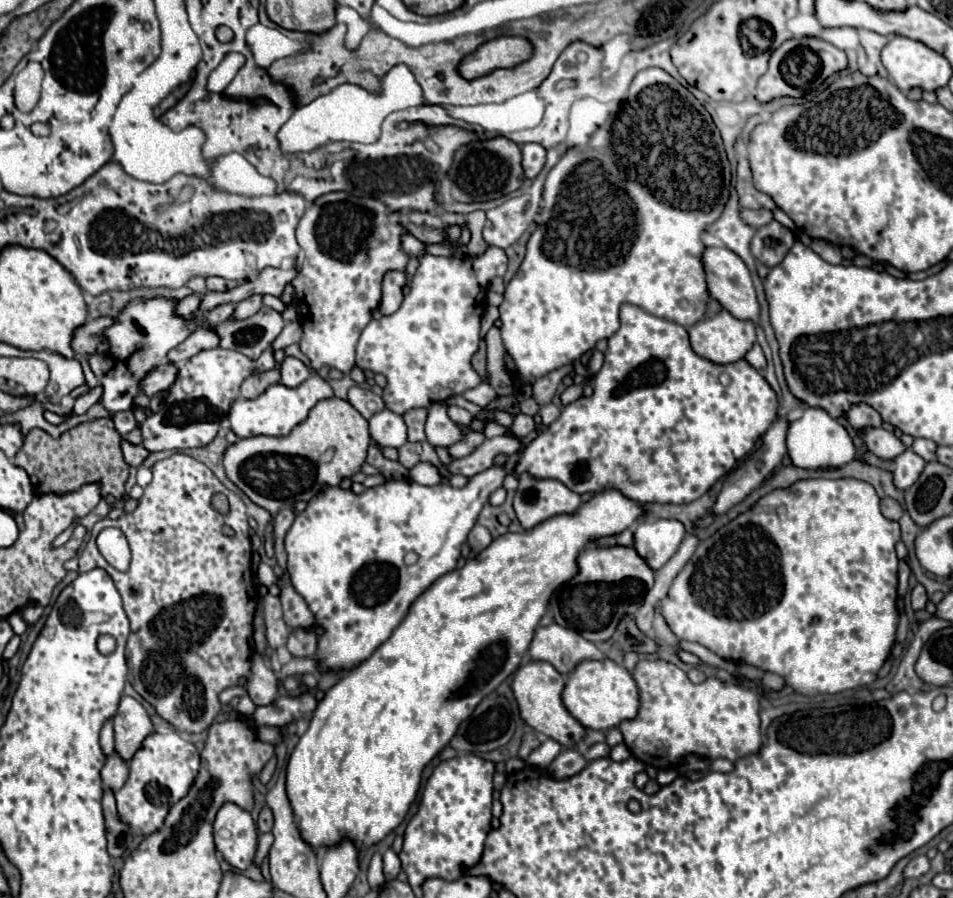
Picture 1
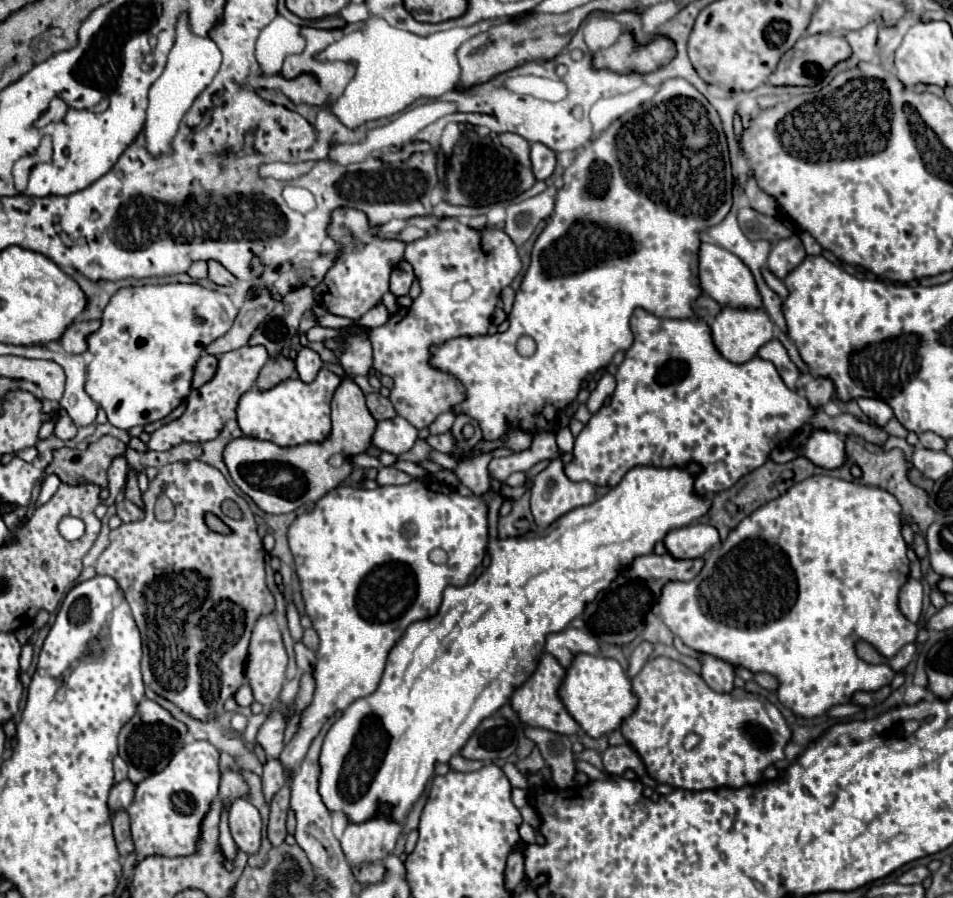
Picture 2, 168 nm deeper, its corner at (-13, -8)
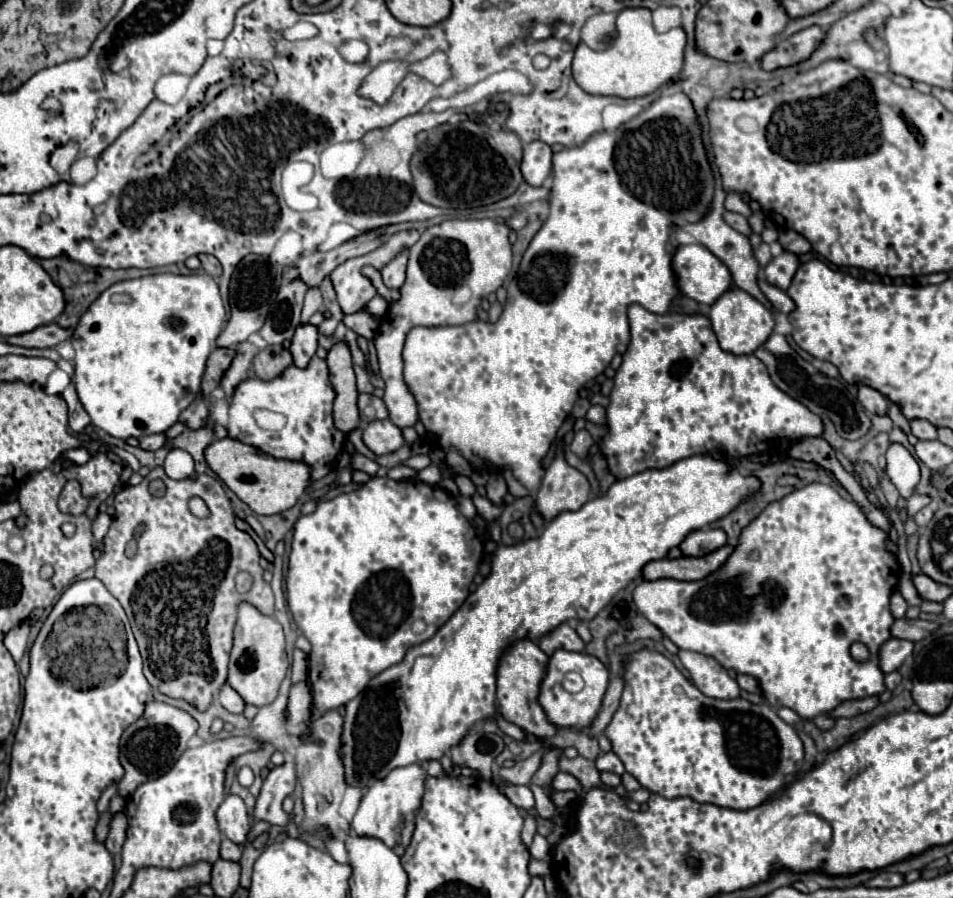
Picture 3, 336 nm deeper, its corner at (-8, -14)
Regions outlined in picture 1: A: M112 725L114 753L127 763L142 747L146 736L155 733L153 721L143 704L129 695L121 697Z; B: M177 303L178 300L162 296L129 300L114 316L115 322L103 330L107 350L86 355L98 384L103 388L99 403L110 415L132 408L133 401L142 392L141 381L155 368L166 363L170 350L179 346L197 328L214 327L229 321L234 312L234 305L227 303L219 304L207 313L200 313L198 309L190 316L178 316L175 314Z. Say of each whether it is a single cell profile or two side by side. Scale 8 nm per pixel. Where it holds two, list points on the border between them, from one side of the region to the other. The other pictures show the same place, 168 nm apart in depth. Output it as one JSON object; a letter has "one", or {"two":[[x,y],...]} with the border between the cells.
{"A":"one","B":"one"}

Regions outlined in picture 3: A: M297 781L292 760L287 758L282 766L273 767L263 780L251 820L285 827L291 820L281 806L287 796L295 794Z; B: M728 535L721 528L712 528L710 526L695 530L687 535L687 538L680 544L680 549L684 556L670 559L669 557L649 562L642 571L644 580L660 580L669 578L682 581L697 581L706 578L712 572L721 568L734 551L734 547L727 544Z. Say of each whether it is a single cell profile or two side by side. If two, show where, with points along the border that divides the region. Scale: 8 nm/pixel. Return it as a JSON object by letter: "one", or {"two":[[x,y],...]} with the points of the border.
{"A":"one","B":{"two":[[727,544],[705,555],[684,555]]}}

